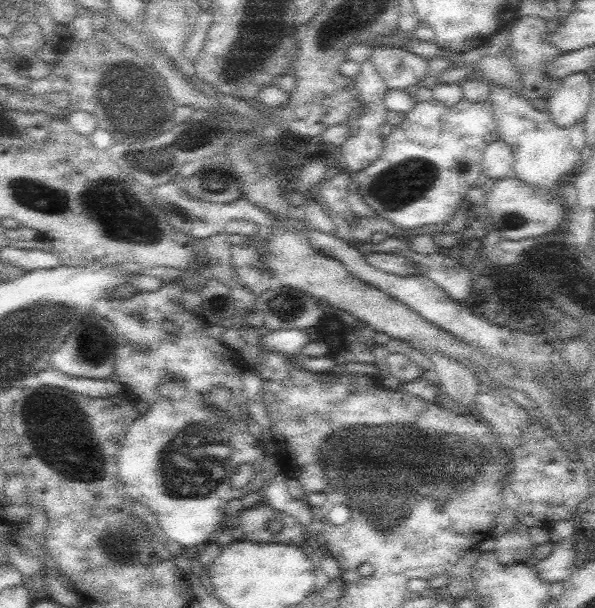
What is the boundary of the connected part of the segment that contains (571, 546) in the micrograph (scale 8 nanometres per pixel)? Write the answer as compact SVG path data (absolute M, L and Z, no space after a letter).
M557 540L555 548L551 550L551 554L543 560L537 562L537 574L543 582L565 582L571 578L571 570L575 568L575 558L577 558L575 550L575 542L563 542Z

